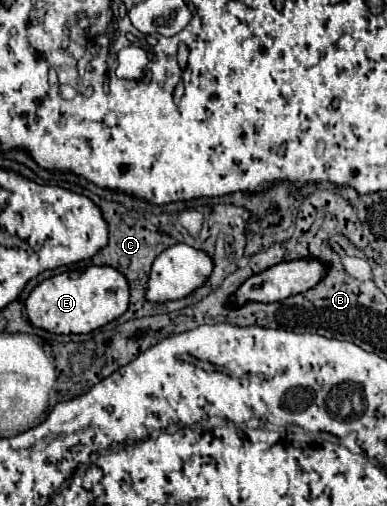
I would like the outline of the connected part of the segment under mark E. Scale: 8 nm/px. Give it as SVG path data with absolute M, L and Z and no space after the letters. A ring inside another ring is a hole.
M89 266L79 278L71 278L69 272L63 272L59 276L43 280L29 294L29 298L25 302L25 312L31 320L31 324L37 328L43 328L43 330L49 330L55 334L85 334L85 332L91 332L95 328L105 326L111 320L125 314L127 306L129 306L129 282L127 282L127 278L111 266Z

